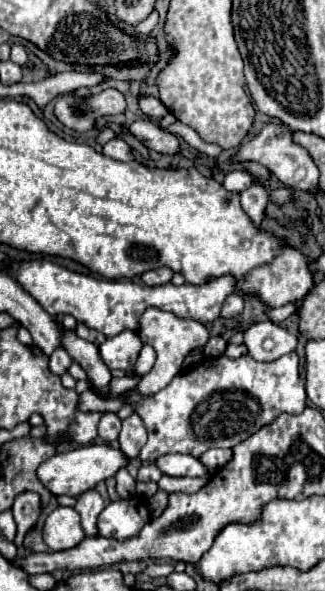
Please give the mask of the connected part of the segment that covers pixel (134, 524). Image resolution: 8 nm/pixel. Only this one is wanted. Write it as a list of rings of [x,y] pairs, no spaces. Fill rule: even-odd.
[[[131,496],[127,500],[113,500],[97,518],[99,536],[127,540],[139,534],[139,530],[151,520],[147,498]]]

